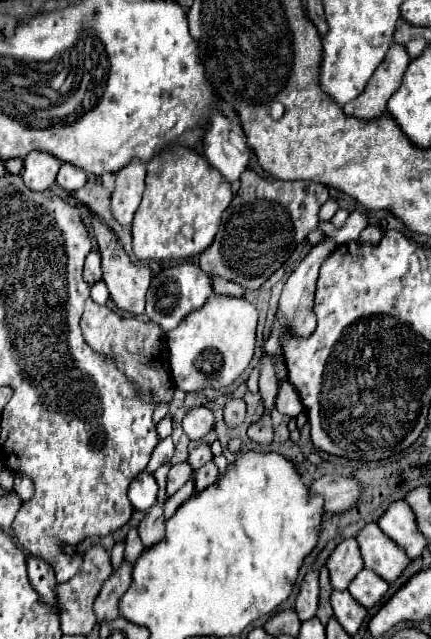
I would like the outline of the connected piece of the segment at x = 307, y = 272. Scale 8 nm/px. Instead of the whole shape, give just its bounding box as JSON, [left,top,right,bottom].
[265,236,337,356]

